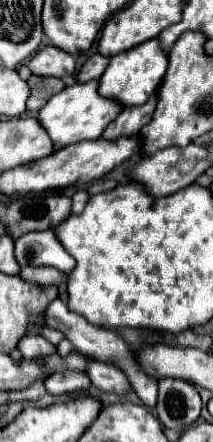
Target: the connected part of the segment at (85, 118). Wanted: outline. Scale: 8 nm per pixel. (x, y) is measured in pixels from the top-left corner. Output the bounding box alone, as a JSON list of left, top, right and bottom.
[37,80,121,150]

